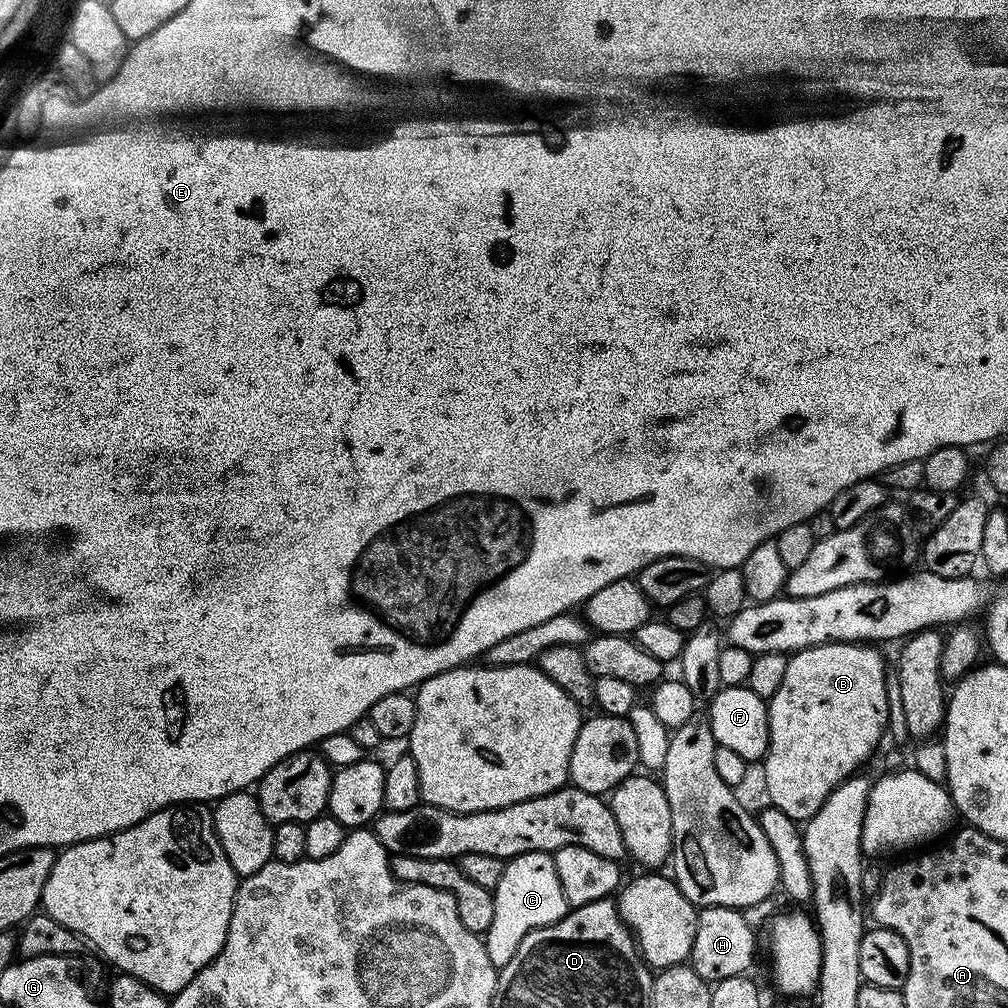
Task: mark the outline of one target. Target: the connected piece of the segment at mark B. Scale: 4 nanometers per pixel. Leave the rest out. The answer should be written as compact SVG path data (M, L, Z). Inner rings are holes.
M819 644L788 656L782 686L778 686L778 694L767 701L770 738L762 767L771 807L782 810L782 814L792 820L807 822L832 791L863 769L860 767L871 758L880 739L885 739L888 726L886 666L883 663L881 653L864 644Z

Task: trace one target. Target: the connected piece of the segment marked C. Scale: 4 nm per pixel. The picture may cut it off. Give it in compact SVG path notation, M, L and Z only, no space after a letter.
M527 852L511 857L505 863L502 878L492 892L492 901L494 918L483 941L490 962L497 966L510 962L514 950L518 950L518 942L522 942L522 938L526 938L530 930L550 926L570 910L569 902L562 894L562 886L558 882L556 861L547 852Z

